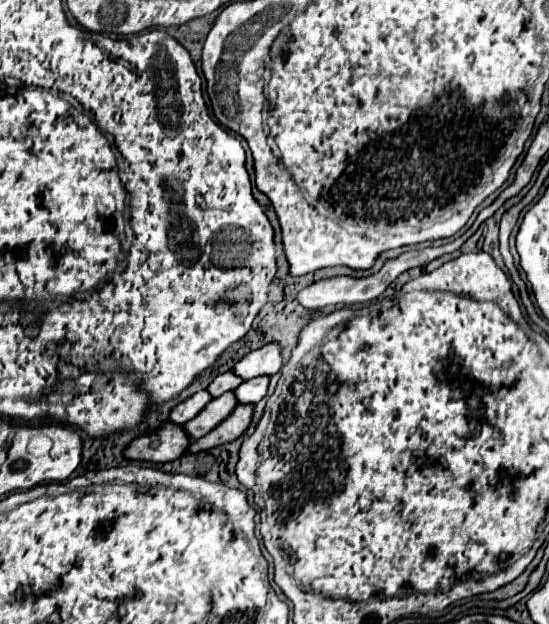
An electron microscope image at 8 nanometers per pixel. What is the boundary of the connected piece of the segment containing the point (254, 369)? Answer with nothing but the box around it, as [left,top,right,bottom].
[234,341,284,379]

